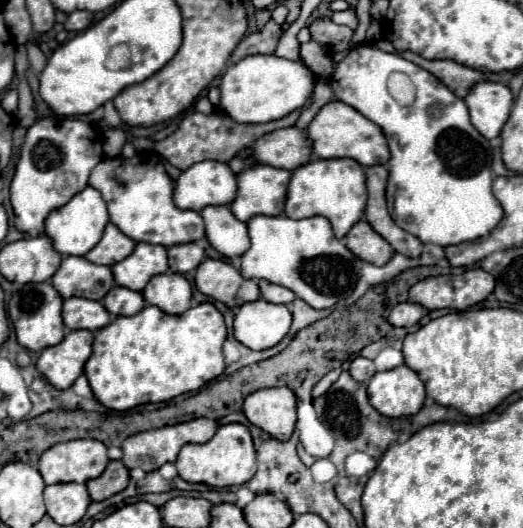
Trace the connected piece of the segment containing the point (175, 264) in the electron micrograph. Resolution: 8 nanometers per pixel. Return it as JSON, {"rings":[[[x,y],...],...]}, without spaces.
{"rings":[[[185,243],[185,245],[169,247],[167,253],[169,253],[169,269],[173,273],[193,271],[195,267],[199,267],[199,263],[205,257],[203,247],[199,247],[197,243]]]}

